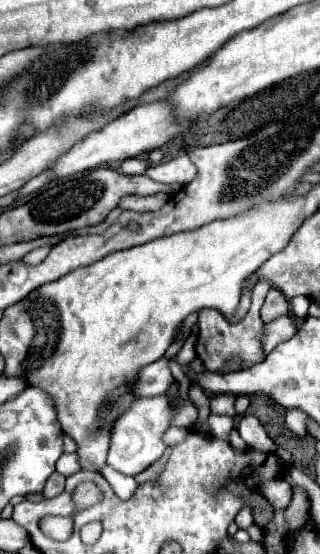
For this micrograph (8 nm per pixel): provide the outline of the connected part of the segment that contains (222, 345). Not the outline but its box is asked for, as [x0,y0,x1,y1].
[197,279,271,371]

